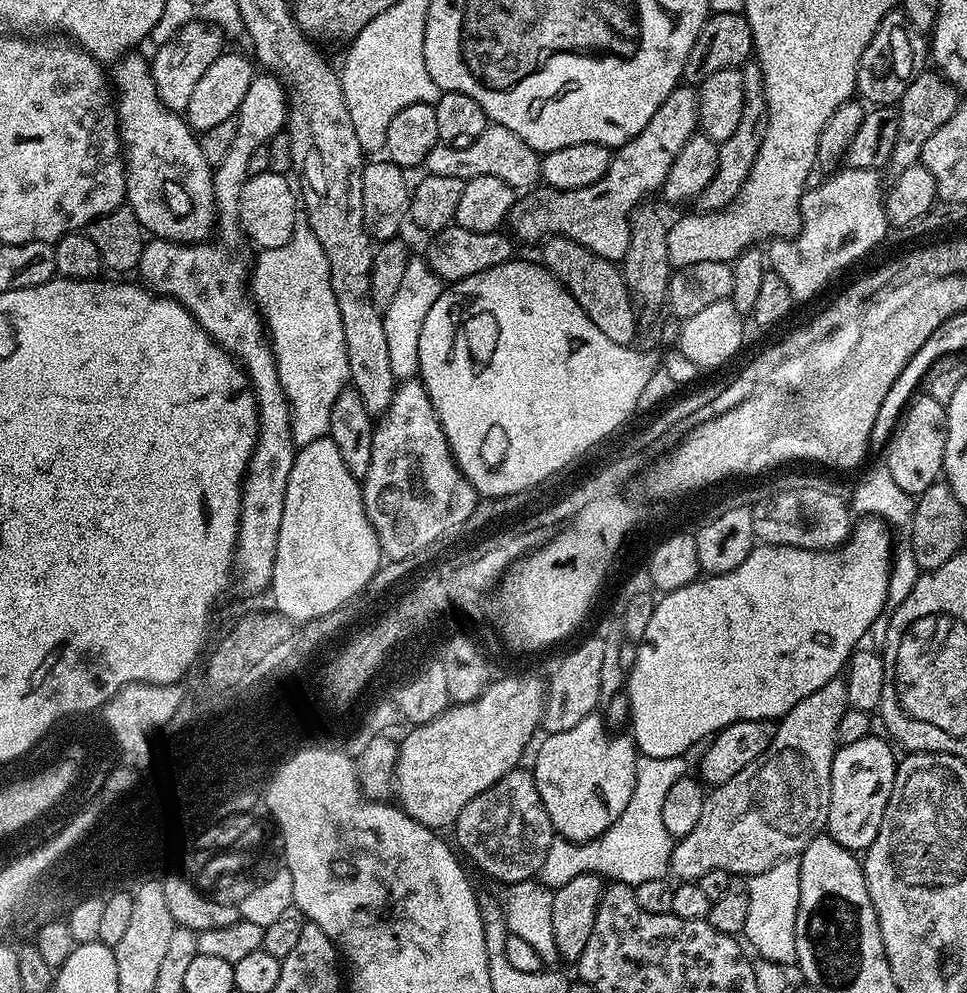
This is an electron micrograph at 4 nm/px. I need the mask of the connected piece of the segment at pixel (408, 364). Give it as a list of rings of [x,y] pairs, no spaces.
[[[409,259],[406,274],[402,274],[402,286],[398,286],[398,294],[394,294],[390,306],[382,312],[386,346],[390,349],[390,370],[394,370],[397,378],[412,378],[419,373],[418,338],[422,334],[422,326],[426,323],[426,314],[430,314],[430,306],[438,302],[441,291],[442,281],[438,274],[434,274],[427,259]]]

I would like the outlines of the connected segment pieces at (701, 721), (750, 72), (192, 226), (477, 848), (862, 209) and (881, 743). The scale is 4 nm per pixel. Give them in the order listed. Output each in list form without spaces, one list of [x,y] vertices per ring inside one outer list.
[[[864,518],[853,527],[852,535],[838,548],[815,552],[794,546],[781,544],[760,544],[753,547],[752,552],[734,570],[717,576],[705,575],[686,586],[682,590],[665,592],[655,601],[656,609],[650,614],[650,623],[646,626],[646,634],[636,644],[638,658],[634,666],[627,669],[629,710],[631,712],[630,732],[634,737],[640,756],[650,758],[674,758],[684,756],[687,748],[695,746],[699,740],[707,741],[709,737],[739,720],[771,720],[779,721],[802,698],[810,698],[814,690],[826,686],[826,682],[837,679],[845,671],[848,659],[857,651],[860,639],[869,635],[871,624],[880,613],[885,611],[887,602],[887,586],[890,582],[894,547],[889,525],[878,518]]]
[[[755,62],[743,65],[740,73],[742,74],[742,94],[744,95],[742,122],[738,122],[738,130],[734,130],[734,134],[730,134],[730,138],[726,138],[720,144],[718,170],[714,170],[714,178],[710,178],[710,186],[698,198],[699,207],[710,212],[719,212],[720,209],[726,208],[736,201],[758,158],[762,138],[766,138],[768,103],[764,93],[764,75],[759,64]]]
[[[137,54],[121,56],[115,61],[110,72],[110,80],[118,97],[118,127],[122,155],[128,178],[127,207],[134,210],[140,227],[145,233],[158,240],[175,240],[178,244],[199,244],[213,235],[218,224],[214,186],[212,185],[213,165],[202,158],[202,150],[197,133],[188,127],[185,117],[171,112],[161,102],[154,86],[152,65]]]
[[[512,769],[490,789],[471,799],[454,825],[457,847],[460,846],[484,873],[506,886],[533,879],[556,839],[536,780],[529,769],[522,769]]]
[[[845,167],[843,171],[825,188],[813,187],[805,191],[800,200],[800,231],[795,236],[776,238],[767,245],[767,263],[771,271],[776,272],[782,282],[786,282],[786,286],[792,291],[793,301],[808,300],[815,292],[822,291],[831,276],[838,275],[843,268],[848,268],[855,260],[862,259],[875,244],[882,243],[889,235],[890,225],[884,210],[882,190],[880,192],[881,173],[874,168]]]
[[[871,734],[858,742],[840,744],[832,760],[826,832],[838,846],[846,846],[857,854],[863,853],[874,842],[882,826],[882,814],[886,814],[886,802],[890,802],[894,790],[898,756],[892,753],[893,745],[887,739],[879,740],[876,736]]]

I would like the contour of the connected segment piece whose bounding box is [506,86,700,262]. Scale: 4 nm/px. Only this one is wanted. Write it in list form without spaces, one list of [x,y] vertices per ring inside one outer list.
[[[678,86],[670,94],[666,94],[666,102],[654,110],[654,118],[646,122],[646,126],[630,142],[615,149],[612,154],[612,165],[594,182],[594,186],[582,186],[582,190],[558,190],[547,186],[537,186],[525,191],[517,199],[516,204],[510,210],[506,221],[511,235],[517,241],[536,240],[543,241],[549,236],[565,236],[582,246],[586,250],[594,250],[594,254],[602,254],[602,258],[623,261],[628,243],[630,242],[630,214],[645,199],[647,192],[663,189],[666,174],[670,174],[670,166],[674,166],[674,158],[678,158],[678,150],[686,146],[686,142],[692,136],[697,135],[700,115],[698,114],[697,89],[692,86]]]

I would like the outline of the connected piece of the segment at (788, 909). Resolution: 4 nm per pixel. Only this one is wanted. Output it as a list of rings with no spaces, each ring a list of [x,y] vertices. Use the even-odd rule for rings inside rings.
[[[799,856],[780,860],[774,866],[770,866],[768,870],[762,870],[756,876],[747,877],[750,911],[746,913],[746,926],[742,936],[747,947],[751,951],[753,948],[759,959],[778,962],[785,966],[796,964],[796,915],[798,914],[799,877]]]

